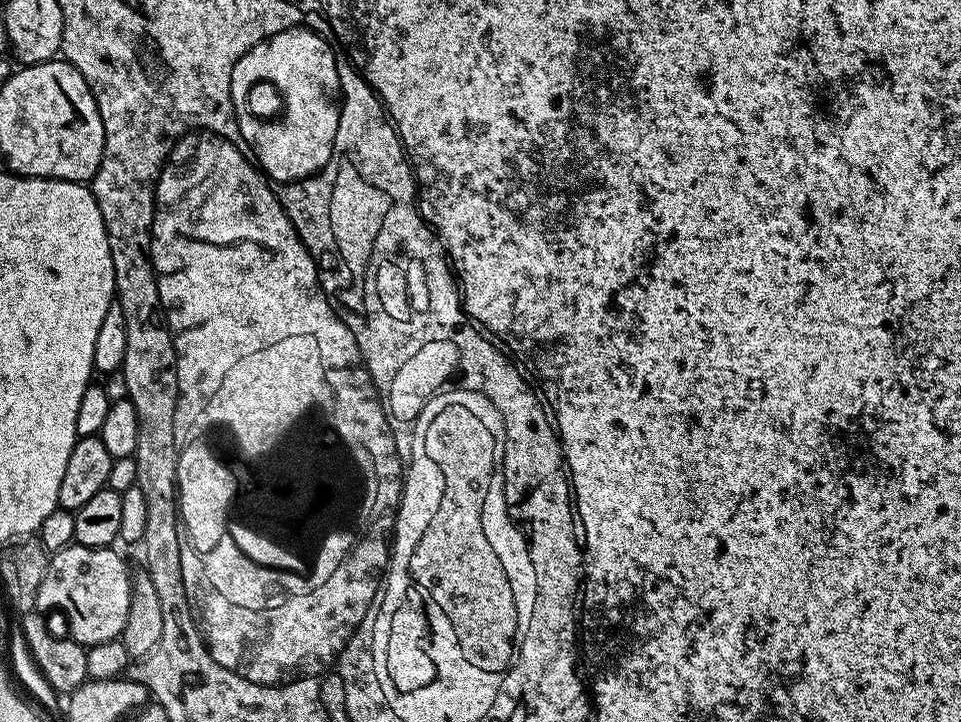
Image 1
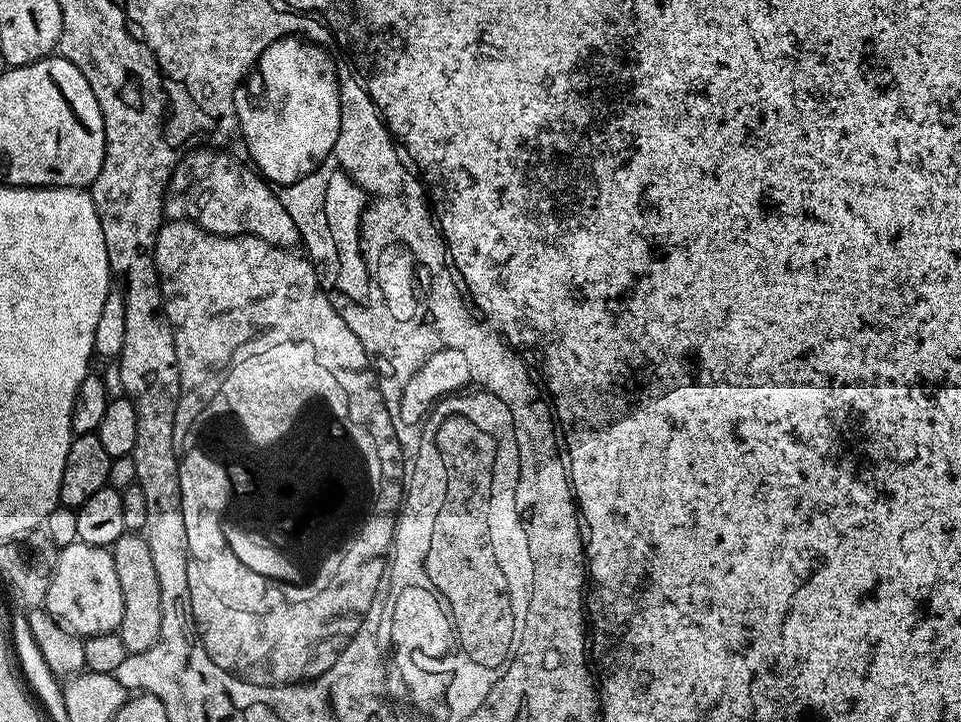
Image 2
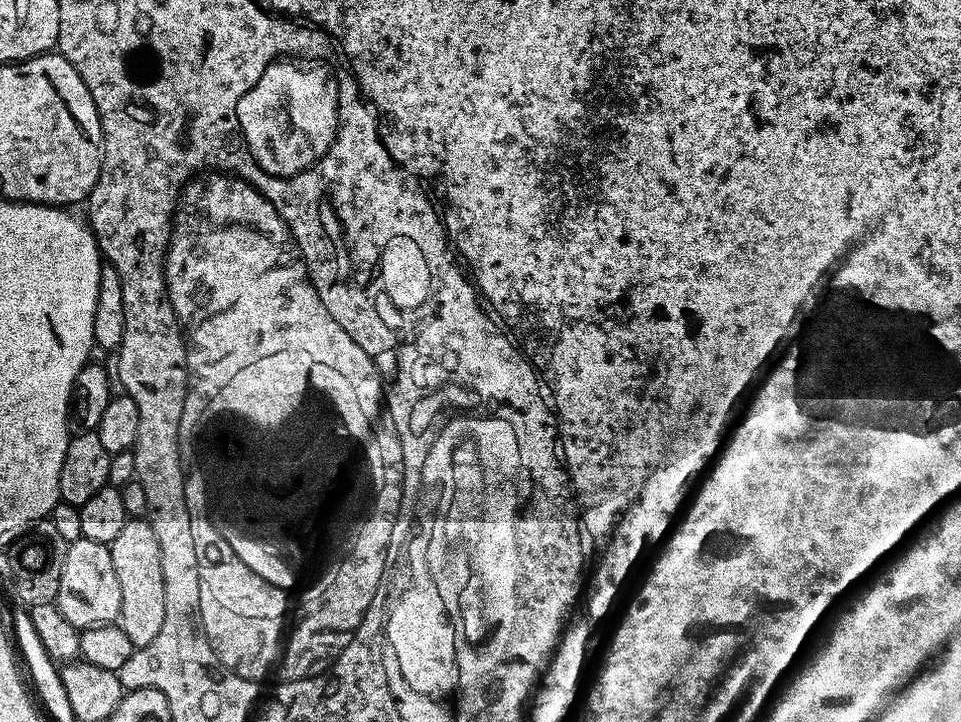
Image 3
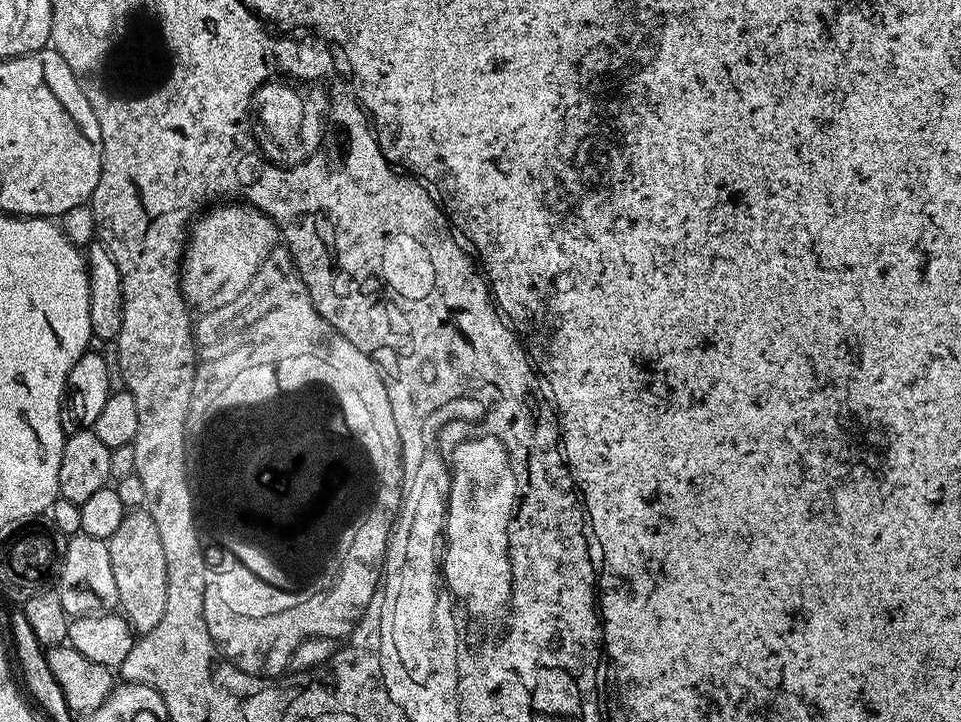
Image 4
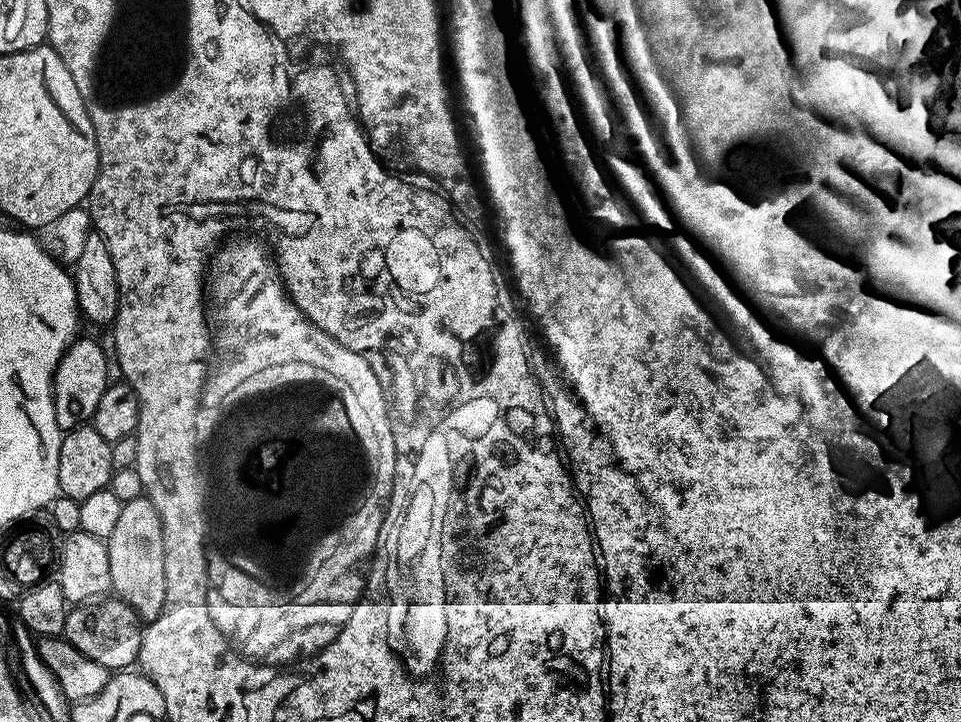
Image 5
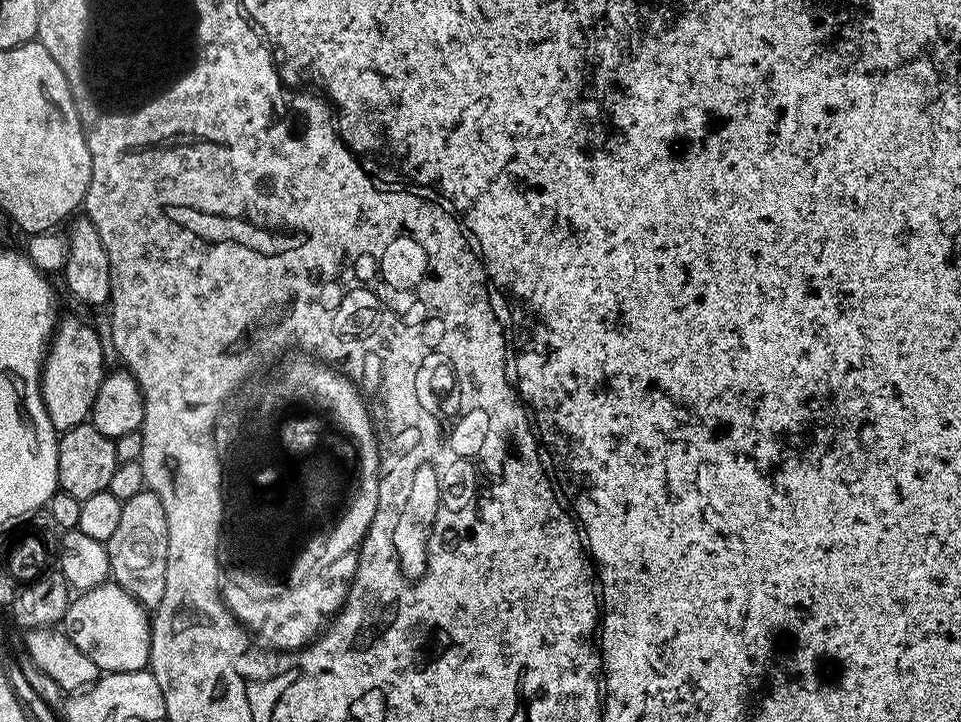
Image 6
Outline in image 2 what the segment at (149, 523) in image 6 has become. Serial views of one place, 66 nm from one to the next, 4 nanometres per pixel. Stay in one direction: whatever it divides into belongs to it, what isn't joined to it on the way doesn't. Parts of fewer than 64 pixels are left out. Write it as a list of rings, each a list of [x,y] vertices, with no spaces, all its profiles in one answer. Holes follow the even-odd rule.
[[[127,530],[110,545],[110,551],[114,558],[114,568],[118,570],[124,602],[124,617],[118,634],[129,654],[139,654],[150,650],[150,646],[158,642],[158,630],[162,630],[162,594],[158,590],[158,574],[150,558],[152,551],[141,533]]]

